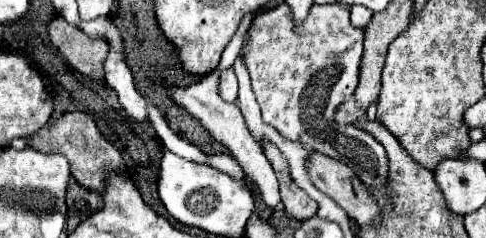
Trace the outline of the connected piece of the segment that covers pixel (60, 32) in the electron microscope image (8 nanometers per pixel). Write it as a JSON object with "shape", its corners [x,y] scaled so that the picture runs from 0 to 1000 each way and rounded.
{"shape":[[[113,67],[101,101],[101,151],[158,303],[191,336],[216,328],[216,252],[224,227],[216,168],[183,160],[179,143],[134,92],[134,76],[126,67]]]}

